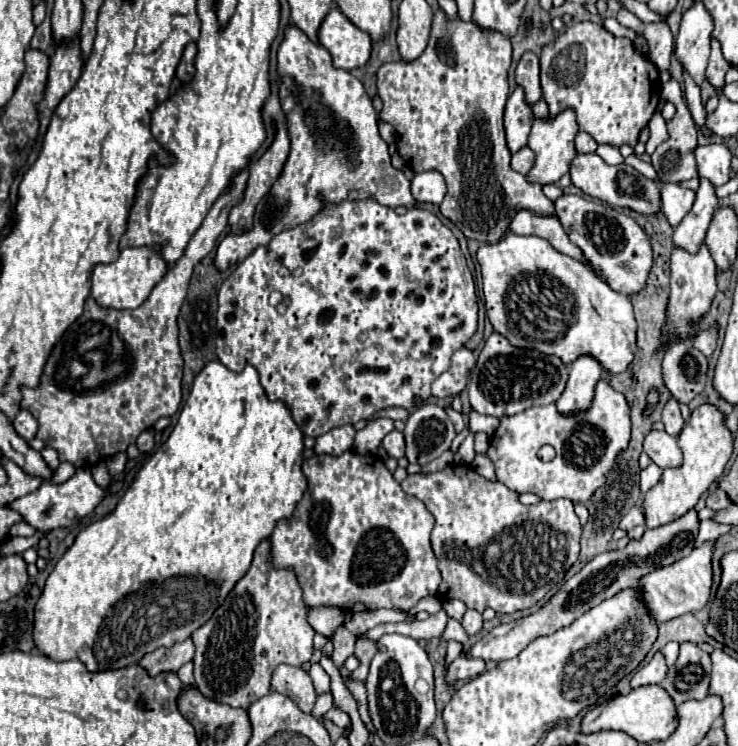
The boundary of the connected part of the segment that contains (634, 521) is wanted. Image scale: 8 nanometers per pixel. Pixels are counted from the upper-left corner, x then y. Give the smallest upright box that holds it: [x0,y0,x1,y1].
[619,508,645,530]

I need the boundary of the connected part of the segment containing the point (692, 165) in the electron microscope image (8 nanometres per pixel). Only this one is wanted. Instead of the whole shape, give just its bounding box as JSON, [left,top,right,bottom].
[651,78,697,182]

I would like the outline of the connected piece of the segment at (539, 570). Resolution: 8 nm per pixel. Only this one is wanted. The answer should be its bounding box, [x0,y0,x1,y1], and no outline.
[403,464,581,614]

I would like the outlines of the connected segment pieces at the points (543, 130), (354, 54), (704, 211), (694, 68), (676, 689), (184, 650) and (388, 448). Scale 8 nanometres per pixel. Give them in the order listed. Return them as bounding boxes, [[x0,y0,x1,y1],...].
[[525,110,577,184],[319,8,371,70],[673,178,717,252],[675,2,713,86],[661,644,709,704],[139,638,195,674],[381,430,405,460]]

